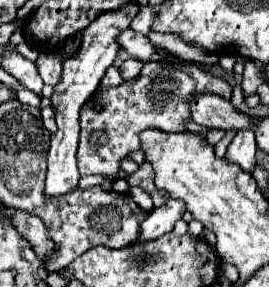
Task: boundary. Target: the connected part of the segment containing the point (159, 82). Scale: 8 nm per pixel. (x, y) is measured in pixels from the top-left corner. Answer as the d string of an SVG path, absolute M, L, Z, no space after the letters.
M161 59L161 61L145 61L141 73L131 79L123 81L117 87L101 87L83 107L81 107L81 139L79 139L79 151L77 151L77 163L81 175L115 175L121 167L121 161L131 155L131 151L141 151L141 139L139 133L145 129L159 129L163 133L185 133L185 123L191 121L191 101L203 93L213 93L223 99L231 99L231 85L215 77L213 73L205 71L201 65L195 63L183 63L173 59Z

